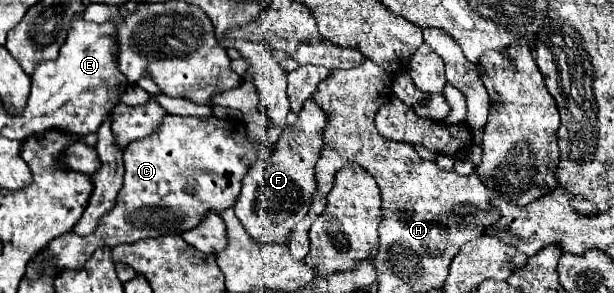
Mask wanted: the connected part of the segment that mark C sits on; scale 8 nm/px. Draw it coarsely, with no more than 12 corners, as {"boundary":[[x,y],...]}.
{"boundary":[[164,116],[124,150],[116,208],[36,264],[182,234],[272,156],[244,122]]}

